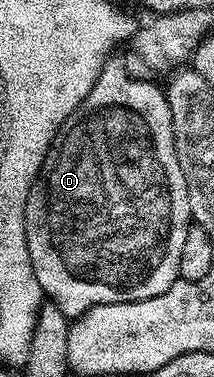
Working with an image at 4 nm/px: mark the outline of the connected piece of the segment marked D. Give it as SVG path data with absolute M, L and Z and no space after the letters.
M116 58L108 59L106 66L101 70L101 74L97 78L97 82L93 86L93 90L89 90L89 94L81 102L81 106L77 106L77 110L71 113L71 117L63 123L61 130L55 136L55 141L51 144L51 149L47 151L45 162L41 166L38 178L35 179L35 185L31 188L29 198L25 202L25 238L29 246L29 258L33 262L33 274L37 274L37 282L41 286L44 297L50 300L50 303L56 304L60 310L69 318L78 318L83 313L91 309L92 304L112 304L113 302L137 302L145 298L153 298L160 296L165 290L169 290L169 286L173 286L173 282L179 279L179 263L181 262L181 249L185 243L185 234L191 229L193 223L191 219L191 211L189 210L189 194L187 193L187 183L185 182L185 174L181 170L181 162L177 162L177 150L173 142L173 126L171 125L171 111L169 110L169 102L167 101L167 93L162 87L159 88L155 84L150 84L147 80L134 80L131 72Z

